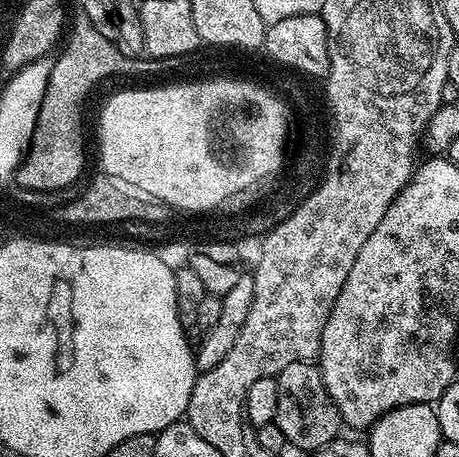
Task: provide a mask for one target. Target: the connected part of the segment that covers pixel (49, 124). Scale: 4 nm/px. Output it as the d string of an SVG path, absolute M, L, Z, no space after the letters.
M84 17L76 24L71 24L70 34L63 44L64 55L55 58L53 72L50 73L49 84L46 85L45 96L42 97L41 108L38 109L37 125L34 127L32 142L23 157L16 173L16 184L25 192L60 191L68 187L84 171L84 98L91 93L92 87L99 85L103 79L111 75L172 75L178 66L174 59L154 59L151 57L133 57L118 53L118 49L96 28L91 18Z

